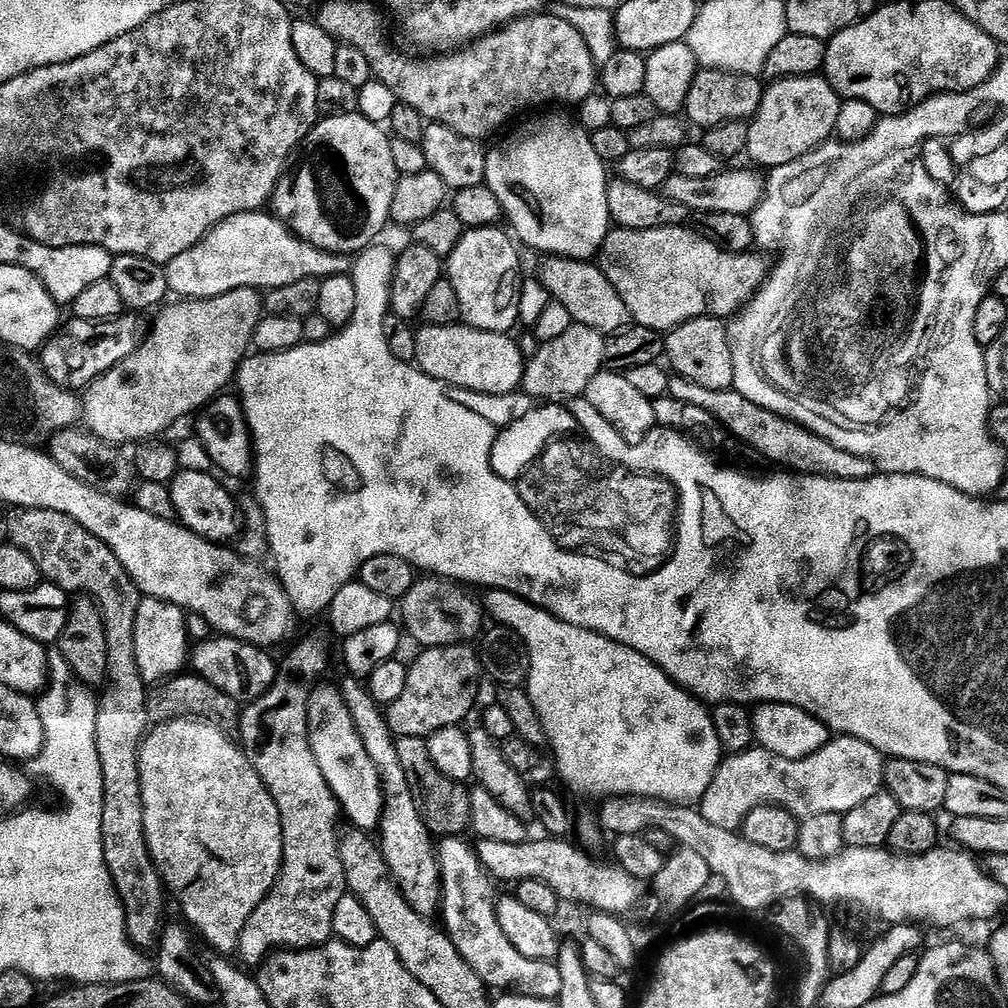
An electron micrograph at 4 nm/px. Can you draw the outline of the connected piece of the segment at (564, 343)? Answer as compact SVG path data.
M573 323L562 338L540 344L537 353L524 366L524 395L536 402L572 402L583 397L586 386L590 386L590 378L604 368L605 339L600 332Z

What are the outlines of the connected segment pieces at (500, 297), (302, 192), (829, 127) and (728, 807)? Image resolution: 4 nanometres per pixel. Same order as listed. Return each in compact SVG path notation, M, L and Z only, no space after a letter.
M500 226L469 228L458 246L454 246L452 253L446 257L446 278L458 293L460 319L469 328L508 334L513 331L512 327L517 327L522 283L521 249L517 241L505 232Z
M355 112L354 114L346 114L345 116L326 116L317 123L311 134L309 134L304 140L302 145L302 153L303 152L304 157L301 158L300 165L298 165L296 169L293 167L291 170L285 171L284 175L280 177L275 194L272 195L270 208L276 219L288 225L290 231L293 232L299 240L304 240L308 244L313 244L316 248L321 248L327 252L359 254L363 252L365 248L373 247L373 245L379 241L376 239L379 238L380 231L386 226L389 227L392 219L390 206L394 202L394 190L396 189L396 182L398 179L396 167L394 166L394 157L390 155L389 133L385 131L381 125L368 121L358 112Z
M820 74L769 83L755 116L748 124L747 159L752 159L757 169L771 170L786 166L786 162L794 162L794 158L802 158L802 154L810 154L819 144L827 144L833 139L841 103L842 98Z
M837 735L829 739L822 750L810 754L801 760L787 760L770 750L759 746L748 748L745 752L733 752L721 759L718 770L706 790L706 794L698 801L702 818L710 822L710 826L719 826L731 832L743 829L744 820L758 806L778 806L785 808L790 815L803 818L814 814L841 814L854 810L866 798L878 794L884 788L885 757L880 755L874 746L862 742L853 736Z

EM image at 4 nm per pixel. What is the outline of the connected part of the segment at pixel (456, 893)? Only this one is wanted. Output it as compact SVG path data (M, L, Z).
M450 836L441 839L435 845L436 865L440 868L440 906L439 911L444 912L444 921L442 927L451 938L458 954L462 956L478 974L489 989L498 989L501 993L516 993L518 995L529 996L540 1000L559 1001L562 994L562 974L560 973L559 963L547 960L538 962L525 958L524 955L518 954L514 946L510 946L510 938L502 934L502 926L498 926L498 914L496 913L497 897L492 896L493 885L489 883L490 877L485 868L480 864L476 857L473 845L467 844L467 839L459 836Z

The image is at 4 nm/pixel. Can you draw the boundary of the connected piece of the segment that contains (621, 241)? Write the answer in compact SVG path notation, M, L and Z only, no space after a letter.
M688 226L655 228L654 230L630 230L613 227L598 253L598 267L610 278L610 286L618 290L618 298L626 302L629 317L641 328L652 328L661 334L703 316L731 318L744 308L745 304L766 278L766 268L756 254L730 254L706 242Z

